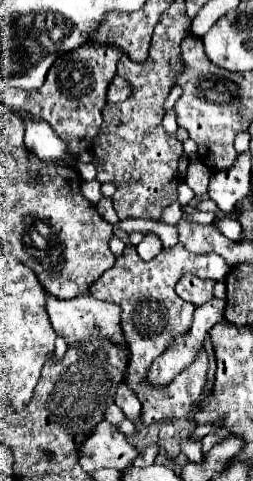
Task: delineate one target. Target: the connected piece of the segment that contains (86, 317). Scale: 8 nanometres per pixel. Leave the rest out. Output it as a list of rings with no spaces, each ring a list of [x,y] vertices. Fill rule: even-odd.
[[[46,294],[46,310],[48,310],[48,316],[50,316],[54,330],[58,334],[64,334],[68,344],[84,342],[90,336],[94,336],[94,338],[108,336],[114,342],[122,342],[122,344],[126,342],[122,336],[122,328],[120,328],[120,306],[114,306],[110,302],[96,300],[94,296],[88,296],[88,294],[82,294],[78,298],[70,298],[70,300],[60,300],[52,294]]]

